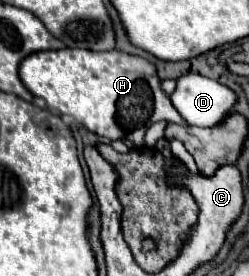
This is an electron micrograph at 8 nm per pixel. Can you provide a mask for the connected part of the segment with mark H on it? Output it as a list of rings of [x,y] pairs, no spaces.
[[[58,49],[32,53],[20,63],[24,87],[46,101],[46,107],[58,115],[70,115],[88,131],[110,141],[130,141],[144,147],[144,135],[156,121],[182,125],[178,111],[160,89],[154,65],[144,57],[120,53],[116,49],[92,53],[86,49]]]

